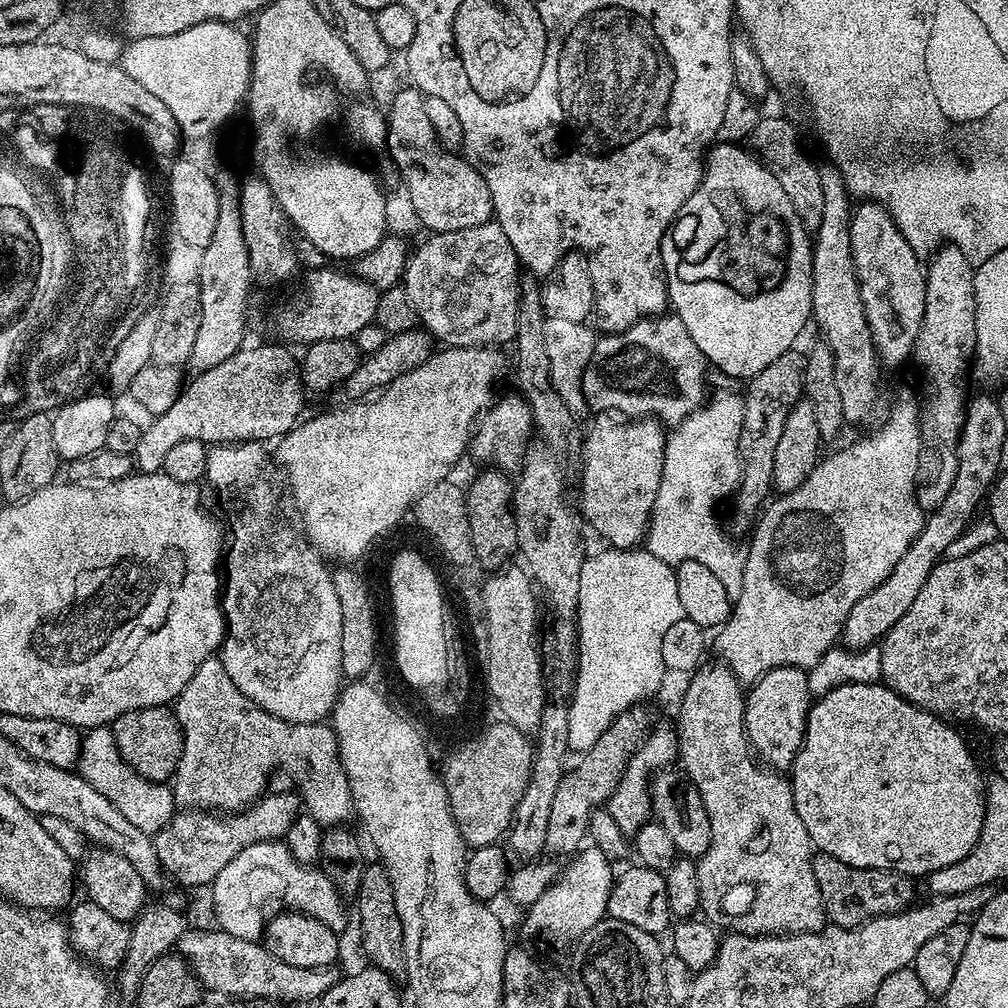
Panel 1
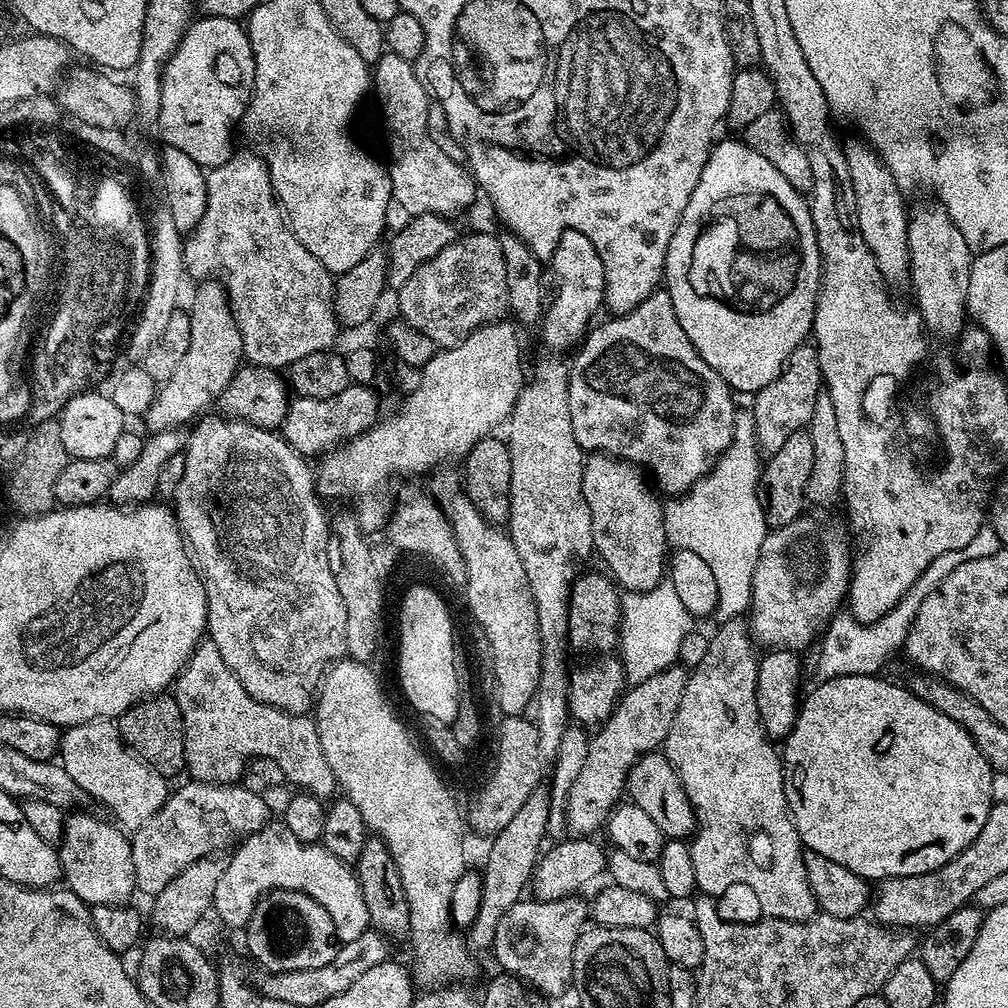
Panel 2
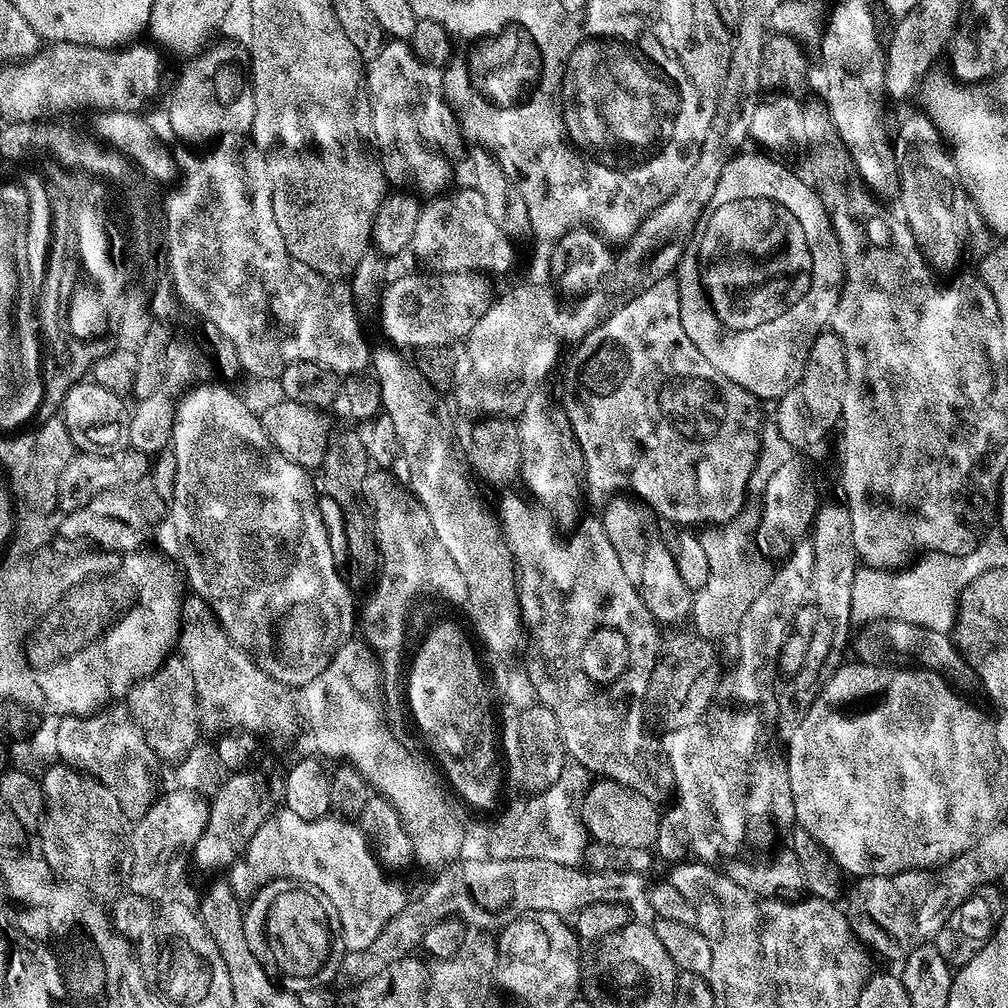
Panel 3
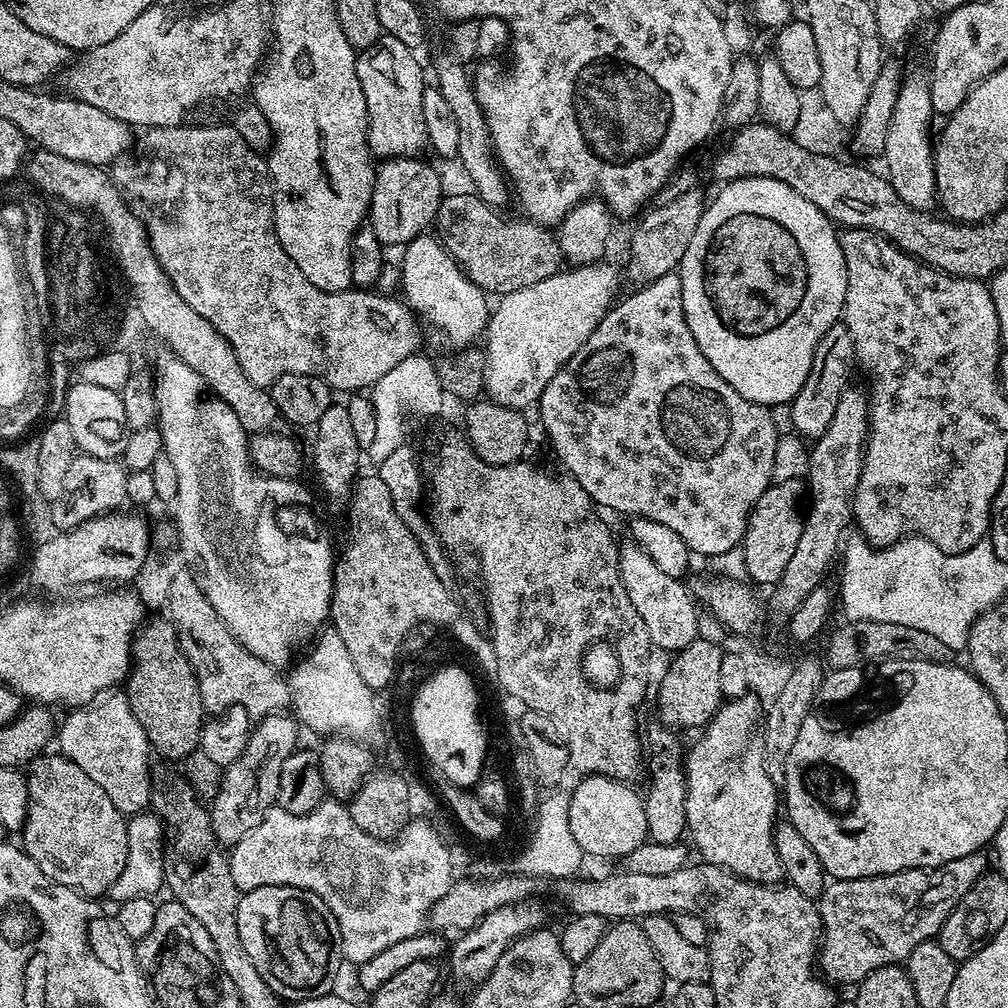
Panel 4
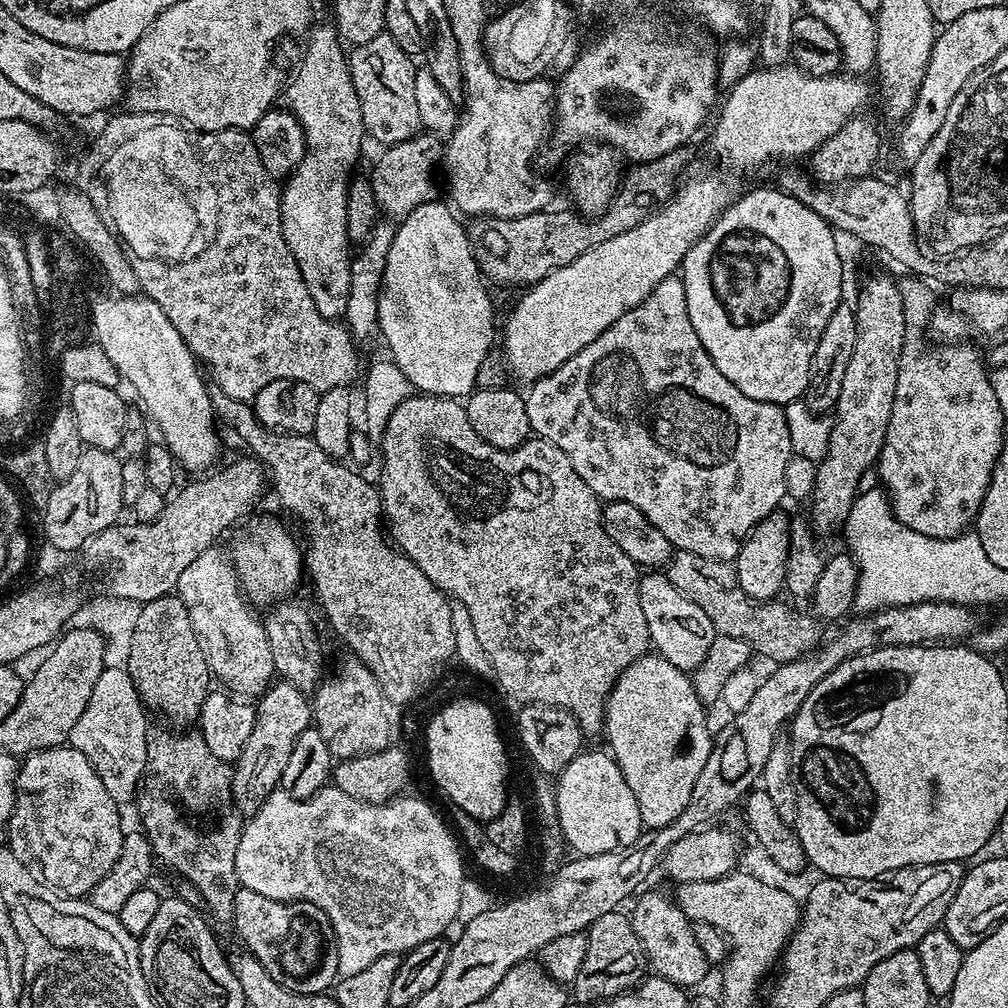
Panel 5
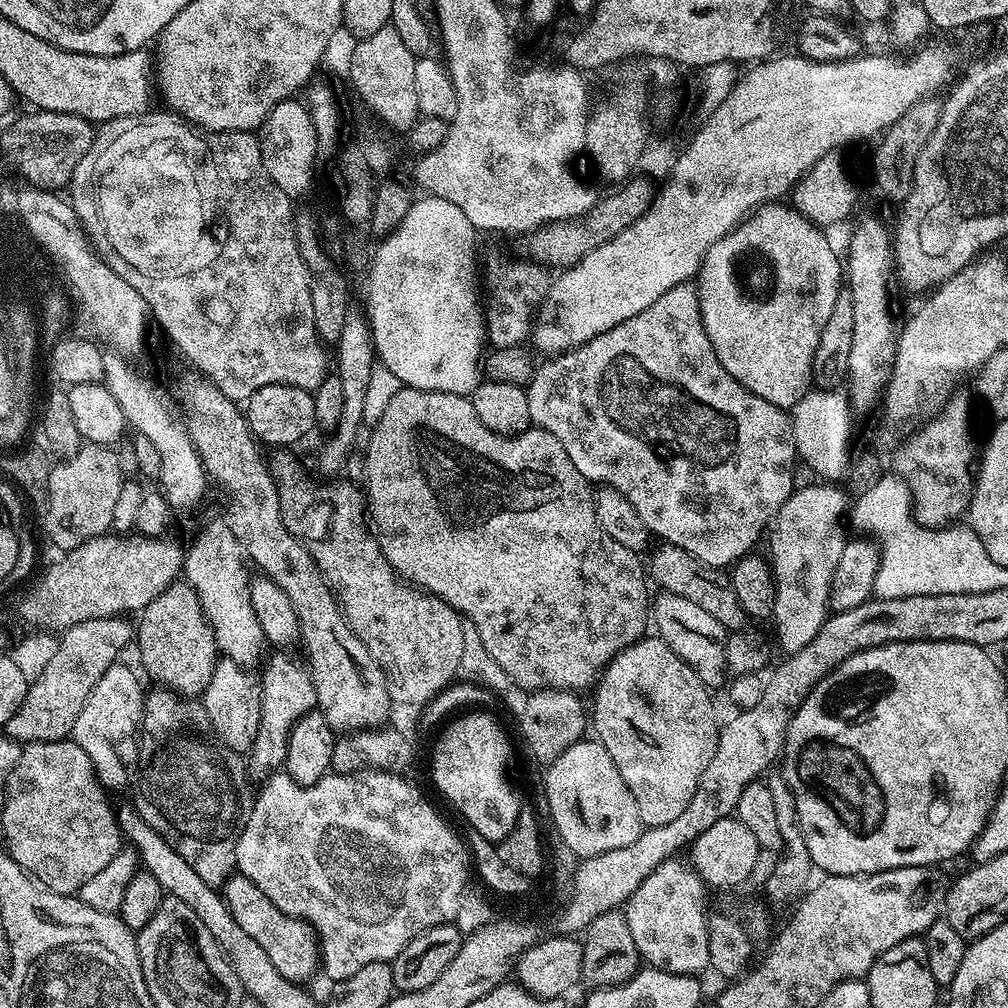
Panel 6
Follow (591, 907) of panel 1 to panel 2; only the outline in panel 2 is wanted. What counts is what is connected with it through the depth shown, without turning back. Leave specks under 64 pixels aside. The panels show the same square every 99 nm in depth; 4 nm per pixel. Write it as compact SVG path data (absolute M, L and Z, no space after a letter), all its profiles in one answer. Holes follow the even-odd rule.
M567 896L564 900L537 900L535 898L521 898L516 904L510 906L501 921L498 922L496 937L490 952L496 955L496 960L501 964L503 971L509 976L517 976L525 984L531 986L545 998L560 996L564 991L569 991L572 984L572 959L574 946L578 942L580 933L584 931L590 920L590 908L576 896Z

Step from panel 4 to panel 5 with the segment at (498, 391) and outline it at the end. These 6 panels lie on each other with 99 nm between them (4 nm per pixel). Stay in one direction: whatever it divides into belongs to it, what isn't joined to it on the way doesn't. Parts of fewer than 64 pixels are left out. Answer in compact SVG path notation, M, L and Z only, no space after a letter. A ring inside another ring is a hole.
M760 66L746 74L727 93L728 101L724 109L723 104L719 109L720 117L719 112L715 117L712 144L716 147L716 165L713 168L705 172L693 171L677 188L676 195L650 218L646 218L642 226L634 226L634 230L626 230L626 234L618 234L618 238L610 238L586 250L586 254L570 262L570 266L554 270L554 274L542 278L525 291L528 293L509 314L508 325L504 328L504 356L508 359L509 370L520 380L538 381L590 346L590 342L614 326L622 314L634 310L634 306L641 304L666 277L673 275L683 265L684 256L693 244L708 233L713 222L745 191L744 179L747 176L754 175L767 160L796 162L799 156L811 157L822 146L822 142L838 134L844 123L863 109L860 107L868 100L868 88L860 80L863 79L852 74L811 76L795 66Z

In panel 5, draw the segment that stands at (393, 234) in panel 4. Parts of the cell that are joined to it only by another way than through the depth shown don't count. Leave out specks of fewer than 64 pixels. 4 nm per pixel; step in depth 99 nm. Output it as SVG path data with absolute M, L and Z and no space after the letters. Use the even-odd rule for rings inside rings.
M421 131L406 138L406 142L389 144L376 160L370 171L374 186L374 198L378 198L381 213L388 218L403 218L415 208L437 199L436 180L432 175L438 172L438 165L444 159L445 141L432 132Z

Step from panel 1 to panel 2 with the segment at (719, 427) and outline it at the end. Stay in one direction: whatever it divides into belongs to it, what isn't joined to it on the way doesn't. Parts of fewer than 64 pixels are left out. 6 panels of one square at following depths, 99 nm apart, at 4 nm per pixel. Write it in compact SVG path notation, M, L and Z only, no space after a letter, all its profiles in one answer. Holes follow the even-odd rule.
M737 411L732 445L724 453L715 457L714 463L709 467L706 475L696 481L687 492L673 495L669 499L672 501L663 505L664 529L669 545L676 550L694 550L694 554L698 554L698 558L702 558L706 561L706 566L710 566L714 579L718 581L718 606L714 616L720 622L743 617L752 606L754 566L758 562L762 542L770 531L760 505L758 489L761 471L762 453L757 447L756 423L751 411Z

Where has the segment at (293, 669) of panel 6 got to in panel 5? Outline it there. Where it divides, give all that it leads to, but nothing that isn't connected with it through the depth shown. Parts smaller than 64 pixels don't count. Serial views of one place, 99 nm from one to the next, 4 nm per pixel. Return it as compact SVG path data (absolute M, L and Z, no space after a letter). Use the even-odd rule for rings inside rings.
M276 682L255 701L254 730L250 730L250 738L246 738L246 746L234 761L232 770L232 801L245 817L255 814L269 794L277 791L282 770L286 770L286 762L290 762L296 740L313 723L312 700L304 696L307 696L305 689Z

